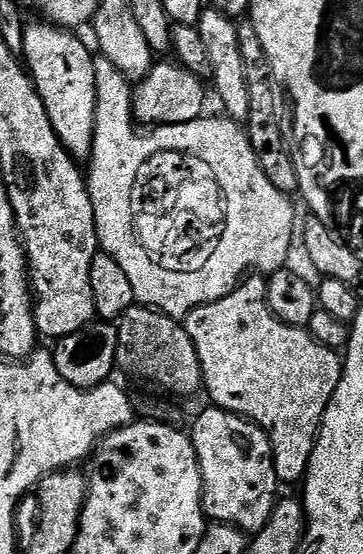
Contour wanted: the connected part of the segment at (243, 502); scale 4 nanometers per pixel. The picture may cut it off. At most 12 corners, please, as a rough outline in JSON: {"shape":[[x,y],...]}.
{"shape":[[215,405],[188,430],[206,517],[247,532],[280,501],[270,438]]}

